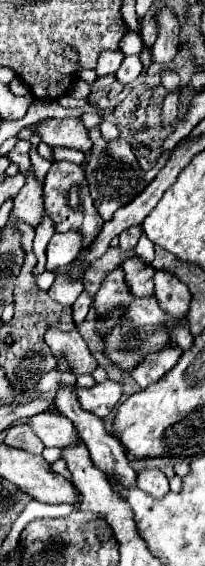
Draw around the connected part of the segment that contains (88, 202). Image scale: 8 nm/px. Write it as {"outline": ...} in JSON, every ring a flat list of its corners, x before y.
{"outline":[[67,160,53,162,47,176,45,176,43,196,45,196,45,212,53,220,55,232,77,230,85,238,83,248,87,248,93,242,93,238,99,234,99,230,103,226,103,220,101,220,101,216,97,216,97,208,95,208,93,198,89,194,89,186,87,186,87,180,85,180,83,166,67,162]]}

